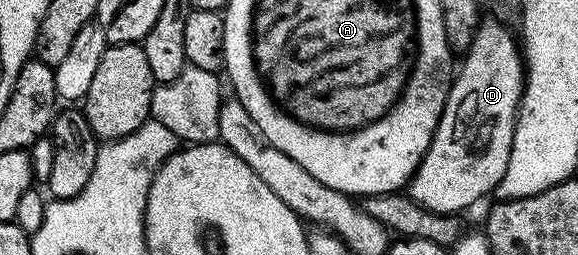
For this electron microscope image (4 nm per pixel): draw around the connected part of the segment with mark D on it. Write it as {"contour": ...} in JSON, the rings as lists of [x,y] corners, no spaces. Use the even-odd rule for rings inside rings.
{"contour":[[[481,21],[474,36],[474,44],[470,44],[461,62],[464,63],[461,66],[459,63],[452,84],[448,87],[448,99],[444,102],[444,111],[436,125],[432,143],[421,157],[420,165],[406,190],[412,201],[435,214],[459,215],[460,210],[474,205],[479,198],[495,191],[510,164],[516,115],[520,112],[520,96],[524,92],[526,67],[522,61],[521,47],[513,31],[511,34],[500,22]]]}

